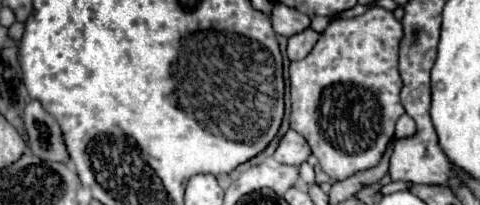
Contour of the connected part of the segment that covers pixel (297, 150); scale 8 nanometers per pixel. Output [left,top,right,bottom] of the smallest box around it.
[274,130,312,166]

